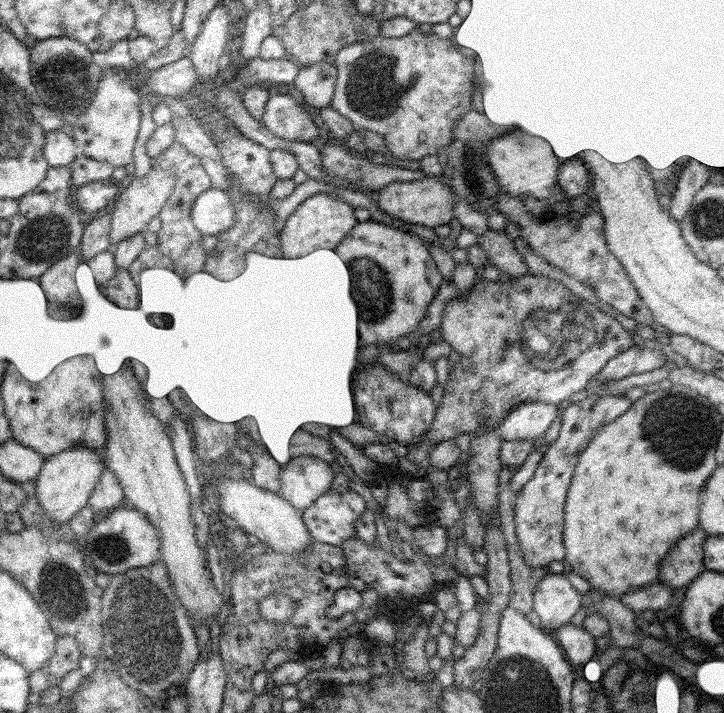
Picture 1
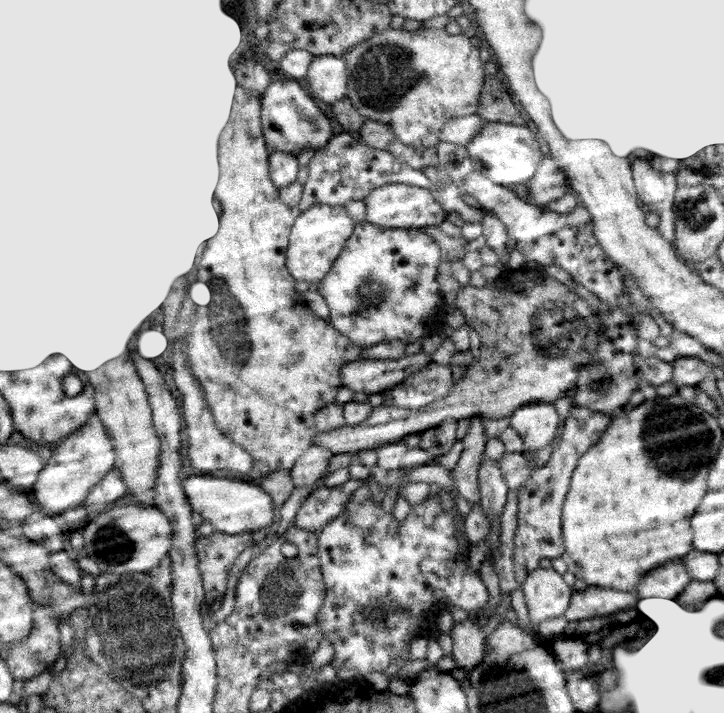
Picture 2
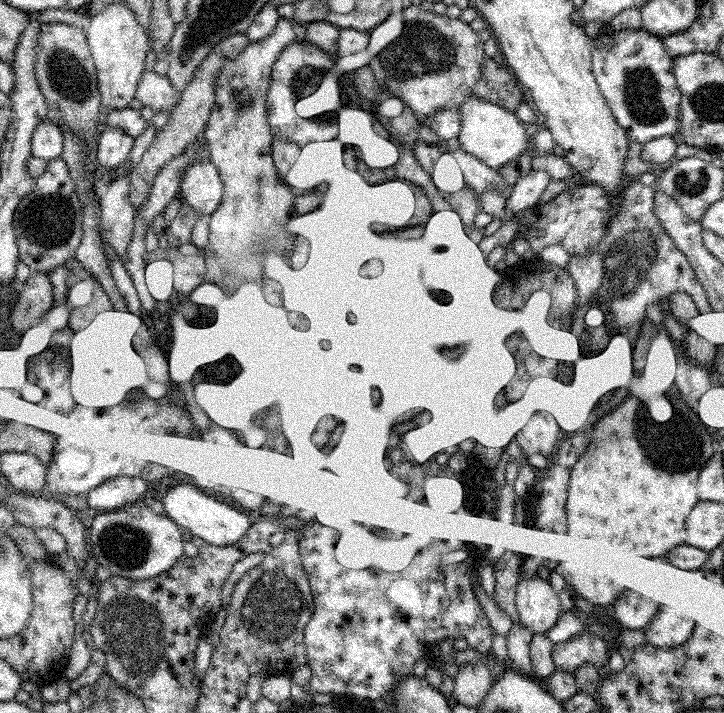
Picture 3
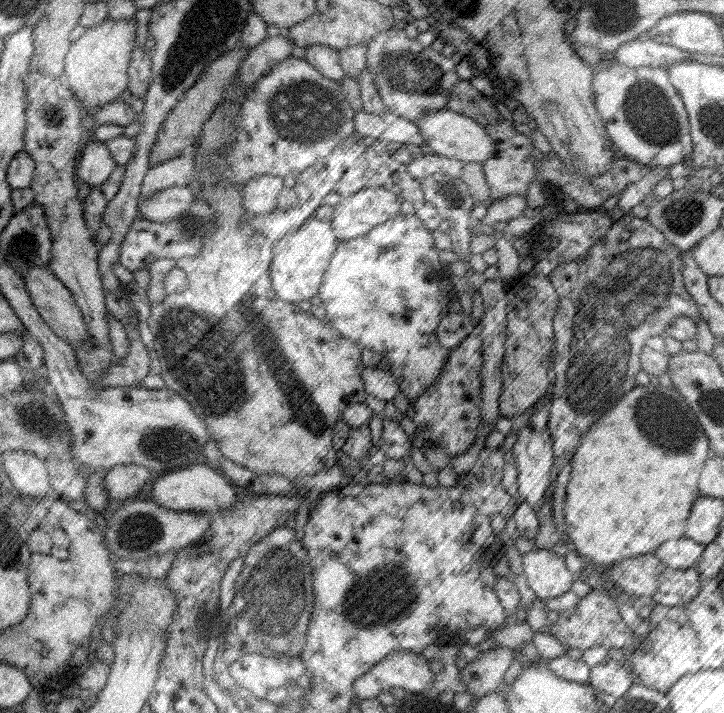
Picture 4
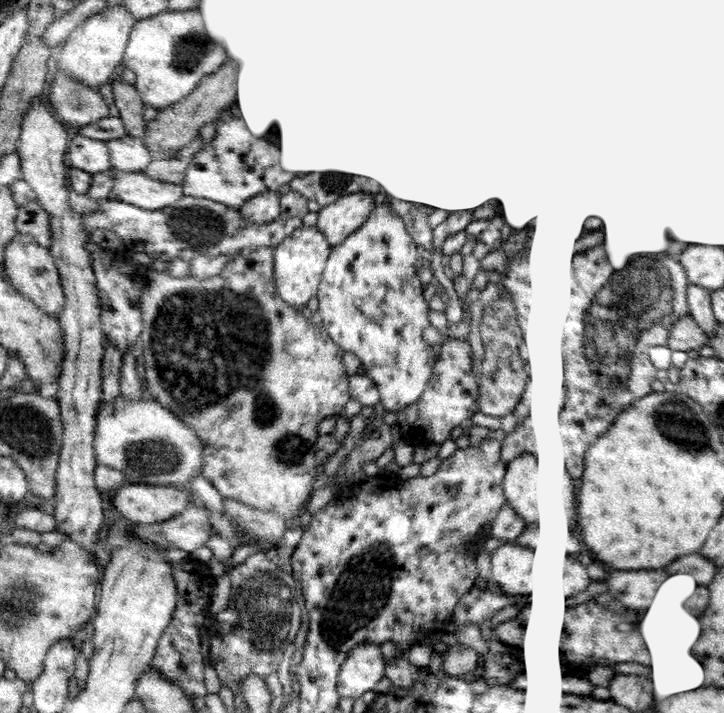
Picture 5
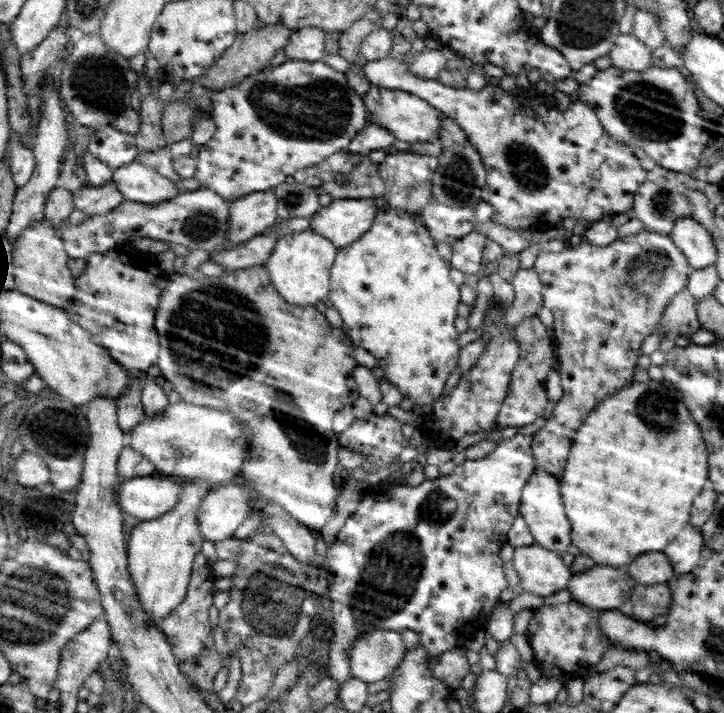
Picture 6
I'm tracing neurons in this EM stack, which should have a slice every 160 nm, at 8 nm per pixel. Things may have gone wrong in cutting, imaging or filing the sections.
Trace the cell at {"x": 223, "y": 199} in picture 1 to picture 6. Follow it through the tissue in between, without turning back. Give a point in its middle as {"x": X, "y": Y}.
{"x": 140, "y": 184}

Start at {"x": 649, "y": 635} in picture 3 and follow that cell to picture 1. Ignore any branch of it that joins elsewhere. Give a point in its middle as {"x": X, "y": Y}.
{"x": 717, "y": 611}

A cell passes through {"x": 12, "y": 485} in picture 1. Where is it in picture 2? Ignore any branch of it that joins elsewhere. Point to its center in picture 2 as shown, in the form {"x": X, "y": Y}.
{"x": 11, "y": 505}

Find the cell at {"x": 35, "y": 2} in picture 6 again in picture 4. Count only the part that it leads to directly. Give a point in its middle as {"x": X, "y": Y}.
{"x": 3, "y": 135}

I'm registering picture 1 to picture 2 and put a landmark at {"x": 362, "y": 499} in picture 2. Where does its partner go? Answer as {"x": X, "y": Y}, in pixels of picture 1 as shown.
{"x": 365, "y": 514}

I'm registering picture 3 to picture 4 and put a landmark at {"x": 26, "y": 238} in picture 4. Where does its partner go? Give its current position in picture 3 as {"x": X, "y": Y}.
{"x": 50, "y": 212}

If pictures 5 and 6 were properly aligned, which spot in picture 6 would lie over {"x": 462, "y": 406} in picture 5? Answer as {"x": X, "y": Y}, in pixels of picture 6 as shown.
{"x": 480, "y": 415}

